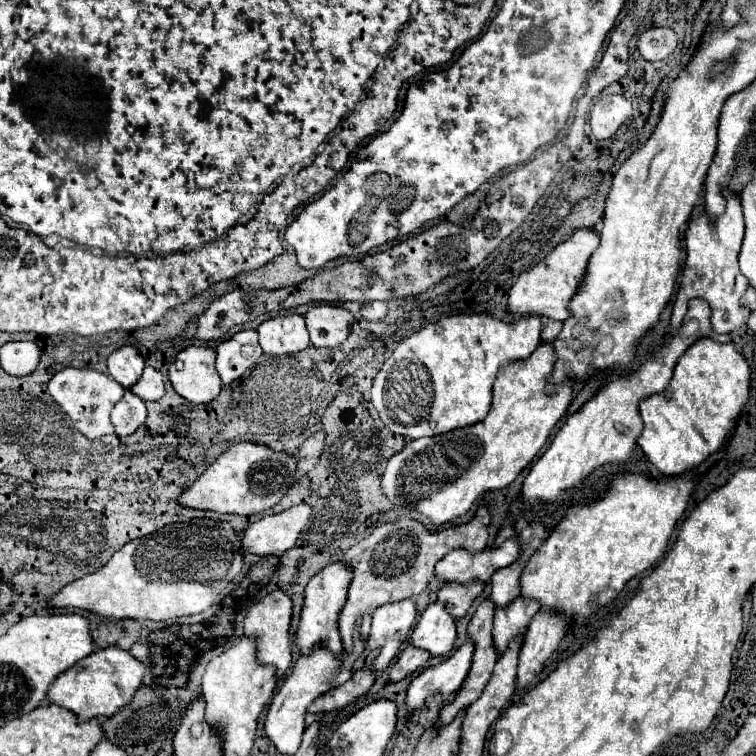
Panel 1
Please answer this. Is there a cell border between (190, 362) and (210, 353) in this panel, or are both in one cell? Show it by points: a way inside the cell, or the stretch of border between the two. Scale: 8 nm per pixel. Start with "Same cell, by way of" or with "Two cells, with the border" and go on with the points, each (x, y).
Same cell, by way of (199, 356)

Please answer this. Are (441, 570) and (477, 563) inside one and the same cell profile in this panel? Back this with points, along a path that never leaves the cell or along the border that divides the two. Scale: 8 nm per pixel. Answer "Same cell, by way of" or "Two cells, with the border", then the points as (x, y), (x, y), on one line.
Same cell, by way of (475, 567)

